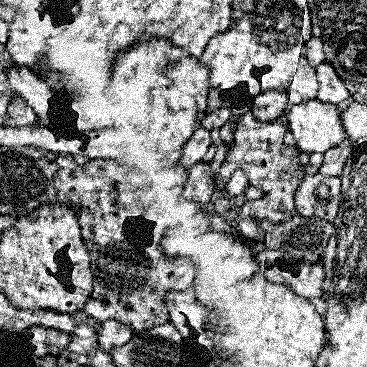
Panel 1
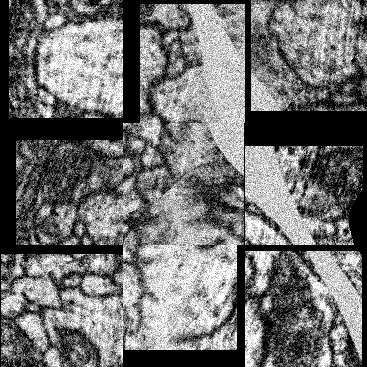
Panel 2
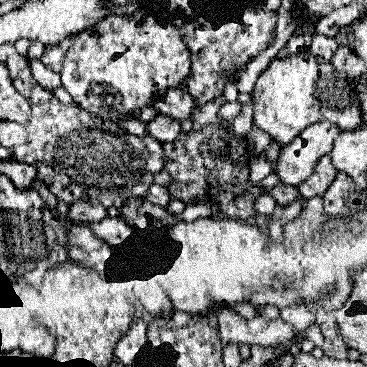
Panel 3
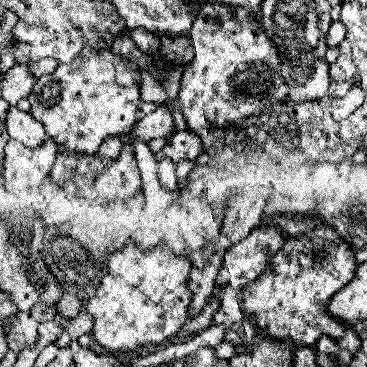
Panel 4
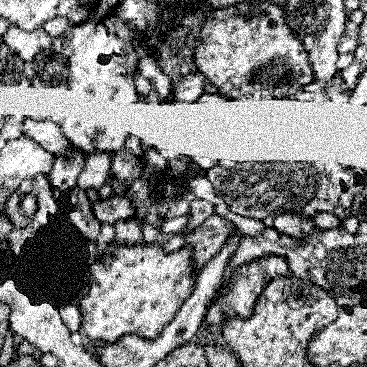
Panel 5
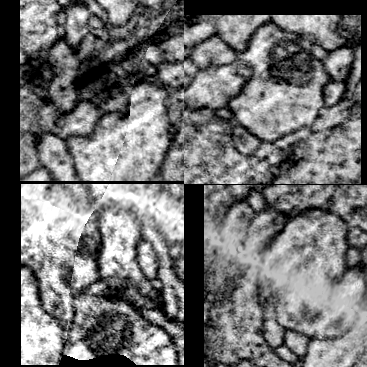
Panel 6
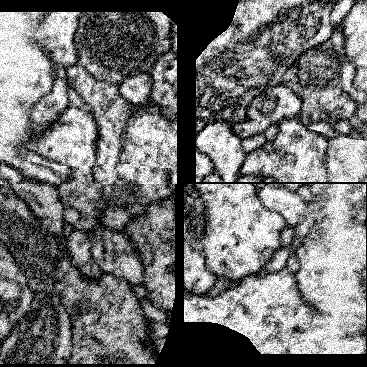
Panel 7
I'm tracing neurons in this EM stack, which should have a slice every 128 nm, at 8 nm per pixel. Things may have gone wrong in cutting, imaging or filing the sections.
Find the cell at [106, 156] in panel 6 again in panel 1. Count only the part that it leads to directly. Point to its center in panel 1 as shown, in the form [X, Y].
[275, 338]

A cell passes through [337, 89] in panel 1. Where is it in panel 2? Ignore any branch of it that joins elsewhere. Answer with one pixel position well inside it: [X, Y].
[32, 325]

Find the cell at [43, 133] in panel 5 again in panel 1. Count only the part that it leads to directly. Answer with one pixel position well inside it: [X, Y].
[358, 121]

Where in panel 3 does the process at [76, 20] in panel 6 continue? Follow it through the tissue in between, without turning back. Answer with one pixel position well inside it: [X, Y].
[257, 332]

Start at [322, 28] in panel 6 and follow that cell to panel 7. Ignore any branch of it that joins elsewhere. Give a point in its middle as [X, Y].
[254, 43]

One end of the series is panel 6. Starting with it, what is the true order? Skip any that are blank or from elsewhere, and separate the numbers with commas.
6, 3, 5, 4, 7, 2, 1

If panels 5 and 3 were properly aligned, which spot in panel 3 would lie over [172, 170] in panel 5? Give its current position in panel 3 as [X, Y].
[203, 147]

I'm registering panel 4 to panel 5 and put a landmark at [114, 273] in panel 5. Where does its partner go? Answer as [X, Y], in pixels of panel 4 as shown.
[130, 262]

